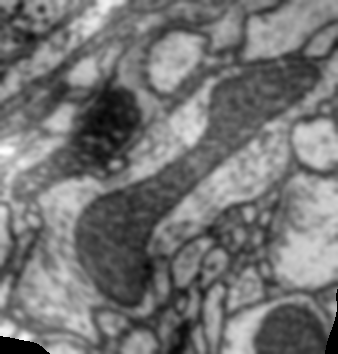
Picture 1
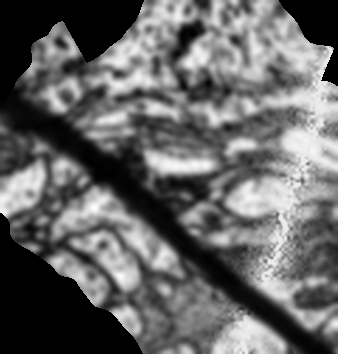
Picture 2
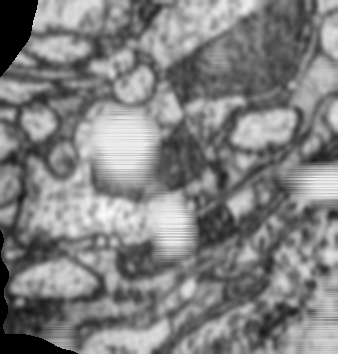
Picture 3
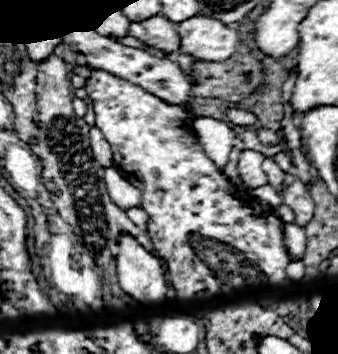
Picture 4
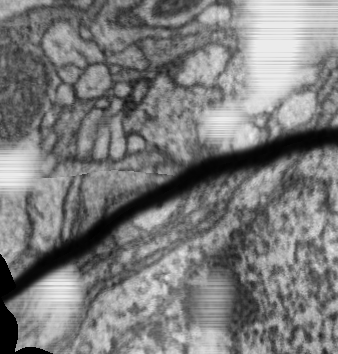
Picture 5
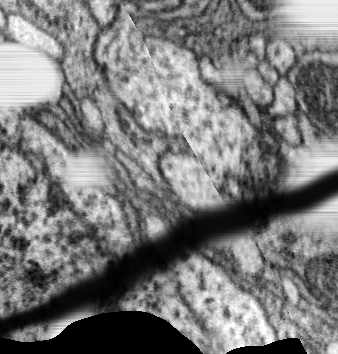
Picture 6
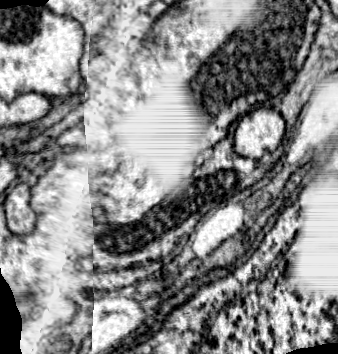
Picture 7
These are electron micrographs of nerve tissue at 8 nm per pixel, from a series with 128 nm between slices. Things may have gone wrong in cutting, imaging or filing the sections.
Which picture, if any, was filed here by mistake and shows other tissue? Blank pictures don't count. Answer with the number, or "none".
none

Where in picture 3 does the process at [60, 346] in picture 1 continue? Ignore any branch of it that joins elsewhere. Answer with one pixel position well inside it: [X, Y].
[9, 182]

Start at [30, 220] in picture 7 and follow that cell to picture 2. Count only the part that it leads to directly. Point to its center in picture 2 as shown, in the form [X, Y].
[99, 244]

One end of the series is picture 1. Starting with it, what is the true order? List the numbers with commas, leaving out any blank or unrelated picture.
1, 3, 7, 2, 4, 6, 5

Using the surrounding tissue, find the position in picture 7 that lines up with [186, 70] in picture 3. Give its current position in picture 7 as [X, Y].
[206, 77]

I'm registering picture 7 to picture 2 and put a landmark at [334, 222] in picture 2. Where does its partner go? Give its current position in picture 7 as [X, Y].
[294, 51]

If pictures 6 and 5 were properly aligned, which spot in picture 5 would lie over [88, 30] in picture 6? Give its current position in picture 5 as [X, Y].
[243, 76]

